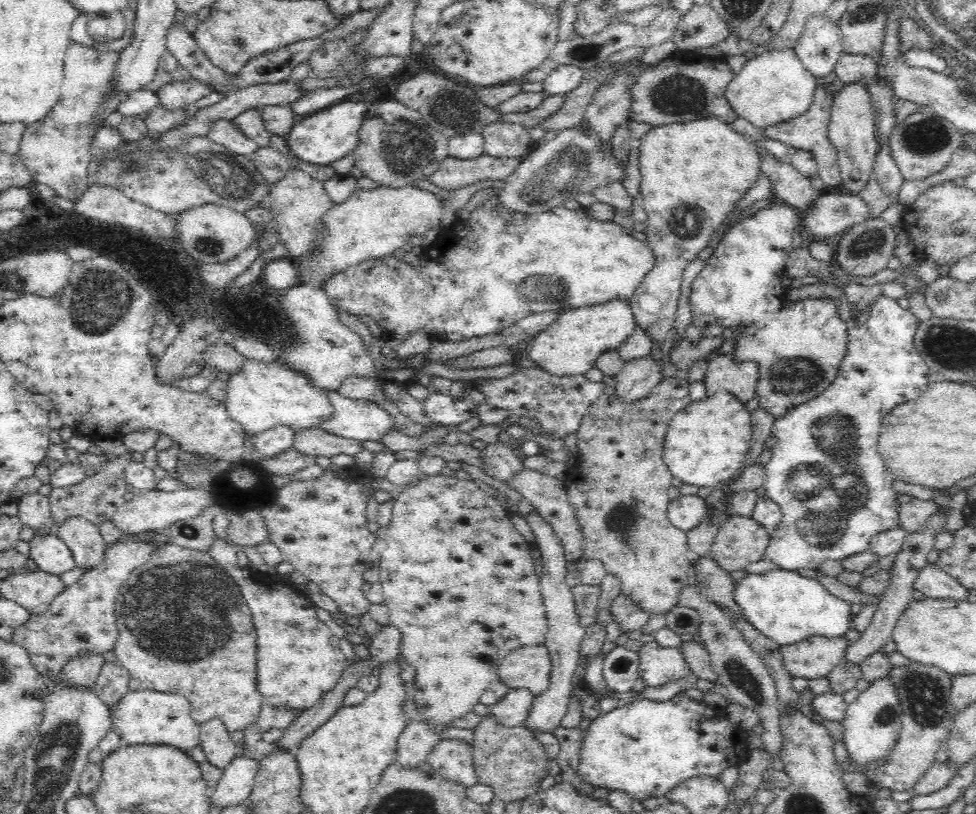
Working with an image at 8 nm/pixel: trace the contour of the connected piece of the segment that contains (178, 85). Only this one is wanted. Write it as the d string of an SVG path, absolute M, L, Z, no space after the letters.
M192 77L183 81L173 79L170 84L161 86L156 93L158 104L164 106L164 109L176 110L193 106L197 100L214 91L210 85L200 83Z

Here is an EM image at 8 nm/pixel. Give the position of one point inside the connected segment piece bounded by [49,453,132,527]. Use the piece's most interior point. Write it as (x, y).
(96, 498)

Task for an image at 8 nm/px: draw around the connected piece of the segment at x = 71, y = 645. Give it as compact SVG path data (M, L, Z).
M134 536L130 540L108 544L101 566L86 571L77 580L77 584L67 586L56 596L46 612L31 614L22 626L12 630L8 639L28 651L30 662L40 675L54 680L72 658L84 652L95 652L103 656L106 652L114 651L119 637L115 613L116 597L132 572L148 562L152 552L158 548L154 542L142 542Z

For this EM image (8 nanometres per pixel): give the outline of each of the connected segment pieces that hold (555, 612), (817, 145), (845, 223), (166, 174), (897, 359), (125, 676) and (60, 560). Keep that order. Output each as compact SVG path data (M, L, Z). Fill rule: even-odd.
M530 512L530 514L523 517L530 525L536 539L534 547L540 570L541 595L543 596L546 616L548 617L548 634L544 643L548 647L552 659L548 690L535 697L530 714L523 725L529 730L533 728L534 730L553 734L553 730L560 727L560 722L566 716L566 710L568 710L568 704L570 704L570 696L574 688L572 678L574 678L575 670L579 665L579 652L586 626L582 626L579 623L571 587L564 581L566 580L567 570L562 541L558 538L552 526L542 519L540 513L532 514Z
M820 83L814 92L814 100L808 112L798 117L791 118L784 122L778 122L774 126L762 128L762 133L766 134L772 140L778 140L793 150L804 149L809 150L815 158L817 164L817 175L824 182L824 186L837 187L841 184L841 176L839 176L839 166L837 165L837 150L829 139L829 124L831 120L831 108L834 102L835 94L828 91L822 83Z
M822 194L802 218L805 242L810 239L834 242L851 226L872 218L869 214L869 206L858 195Z
M154 131L134 143L122 142L119 155L99 163L91 181L116 188L133 201L173 216L204 204L224 205L244 213L271 193L271 186L247 155L216 144L207 136L193 136L176 149L164 149L158 147L158 133Z
M880 295L856 327L848 329L847 353L832 386L810 402L794 405L786 416L776 420L771 432L776 444L771 449L770 462L765 465L767 477L763 486L765 496L771 498L783 514L782 523L771 535L765 552L765 558L769 558L778 569L817 569L825 560L840 560L868 551L874 535L900 525L896 505L898 493L892 485L896 477L888 472L878 452L878 434L880 420L890 410L898 404L916 400L932 382L945 381L915 349L914 339L920 322L915 314L900 307L896 300Z
M105 661L93 691L113 710L117 702L129 691L131 675L120 663Z
M36 533L29 546L29 558L34 560L38 569L56 575L74 570L73 554L56 534Z

